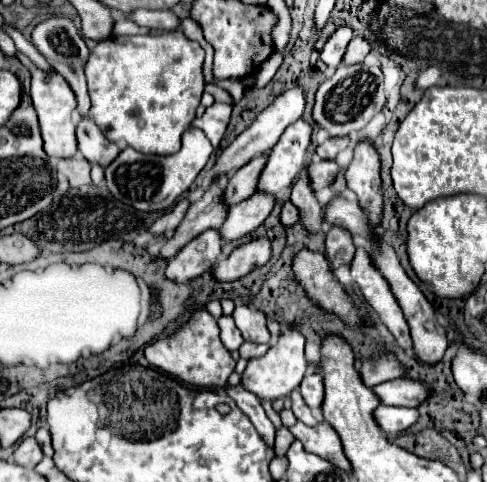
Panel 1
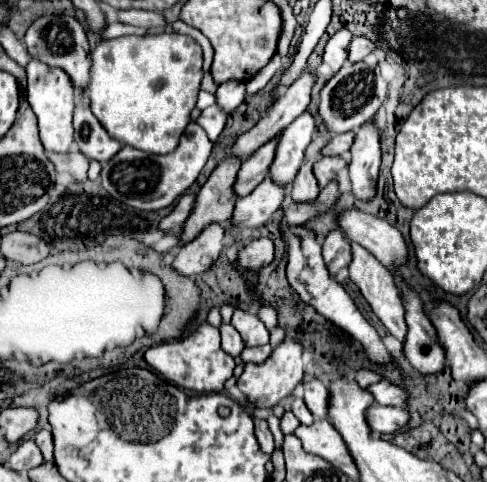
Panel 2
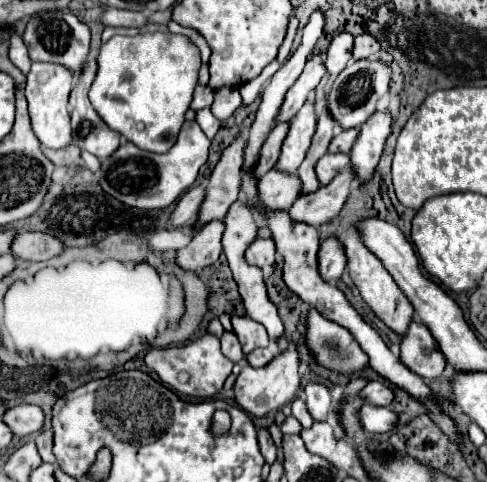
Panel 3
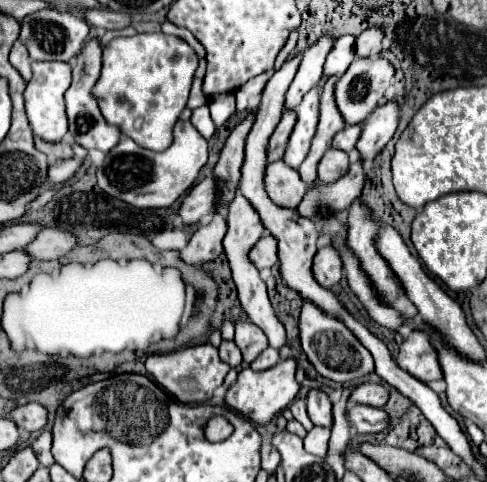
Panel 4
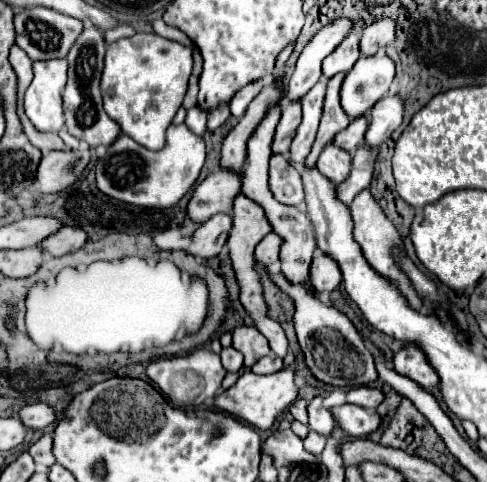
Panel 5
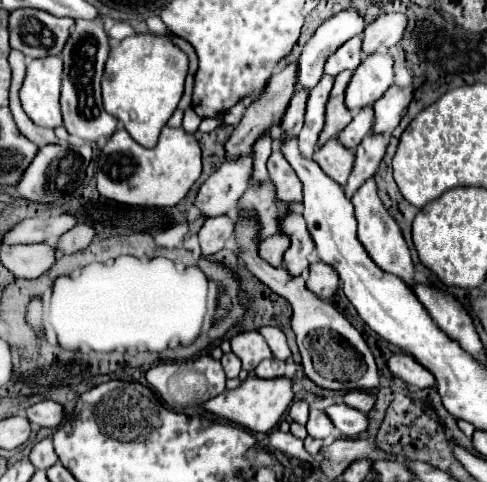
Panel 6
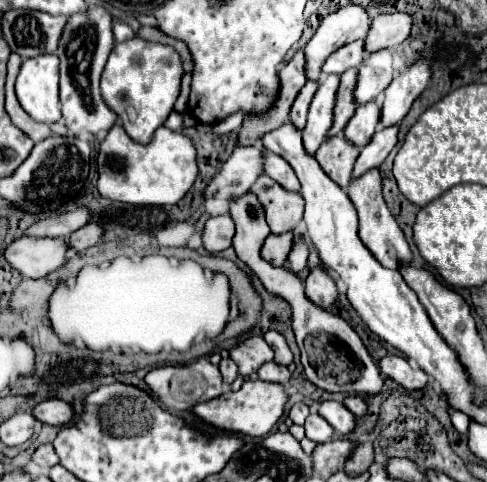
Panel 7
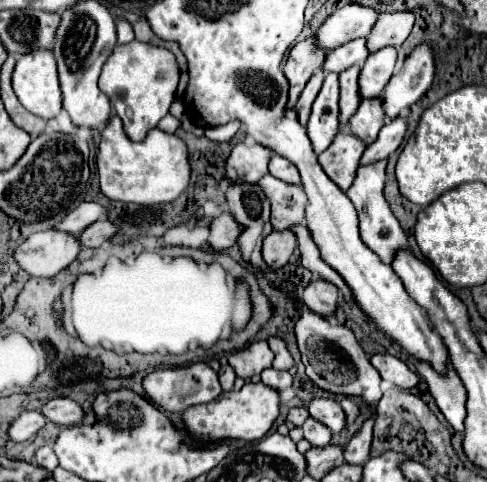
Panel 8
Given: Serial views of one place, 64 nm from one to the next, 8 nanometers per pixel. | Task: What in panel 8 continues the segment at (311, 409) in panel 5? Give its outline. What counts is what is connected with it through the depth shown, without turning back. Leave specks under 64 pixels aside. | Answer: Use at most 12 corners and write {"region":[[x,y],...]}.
{"region":[[318,420],[304,422],[304,438],[312,446],[330,444],[330,432]]}

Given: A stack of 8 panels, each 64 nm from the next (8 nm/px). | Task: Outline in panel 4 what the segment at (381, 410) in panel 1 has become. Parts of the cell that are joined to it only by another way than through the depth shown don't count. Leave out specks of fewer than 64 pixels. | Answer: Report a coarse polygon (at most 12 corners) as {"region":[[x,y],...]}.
{"region":[[350,404],[348,422],[358,434],[382,432],[388,414],[382,408]]}

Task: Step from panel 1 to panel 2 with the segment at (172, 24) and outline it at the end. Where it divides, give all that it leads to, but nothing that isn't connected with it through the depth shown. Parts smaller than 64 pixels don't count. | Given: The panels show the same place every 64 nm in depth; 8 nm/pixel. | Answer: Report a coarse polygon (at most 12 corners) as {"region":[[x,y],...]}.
{"region":[[118,10],[118,22],[156,28],[166,24],[148,10]]}

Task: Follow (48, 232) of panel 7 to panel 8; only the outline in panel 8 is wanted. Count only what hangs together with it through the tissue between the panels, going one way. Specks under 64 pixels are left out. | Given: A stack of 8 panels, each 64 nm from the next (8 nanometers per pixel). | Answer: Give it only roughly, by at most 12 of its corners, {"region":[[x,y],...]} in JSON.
{"region":[[82,202],[56,230],[80,236],[108,210],[98,202]]}

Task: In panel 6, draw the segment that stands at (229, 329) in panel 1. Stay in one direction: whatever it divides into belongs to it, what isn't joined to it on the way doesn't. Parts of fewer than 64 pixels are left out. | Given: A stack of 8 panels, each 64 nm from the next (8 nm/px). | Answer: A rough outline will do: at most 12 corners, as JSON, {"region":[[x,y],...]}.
{"region":[[232,352],[220,362],[226,378],[238,378],[240,360]]}

